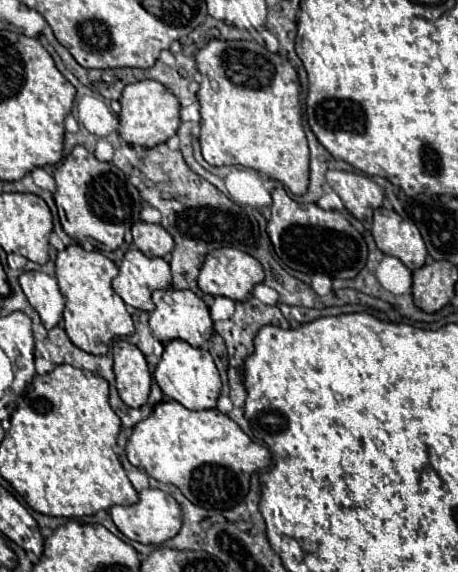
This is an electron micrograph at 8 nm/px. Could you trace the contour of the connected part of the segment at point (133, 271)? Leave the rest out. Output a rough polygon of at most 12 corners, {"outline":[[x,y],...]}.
{"outline":[[128,250],[114,292],[152,312],[152,292],[170,286],[164,258]]}

